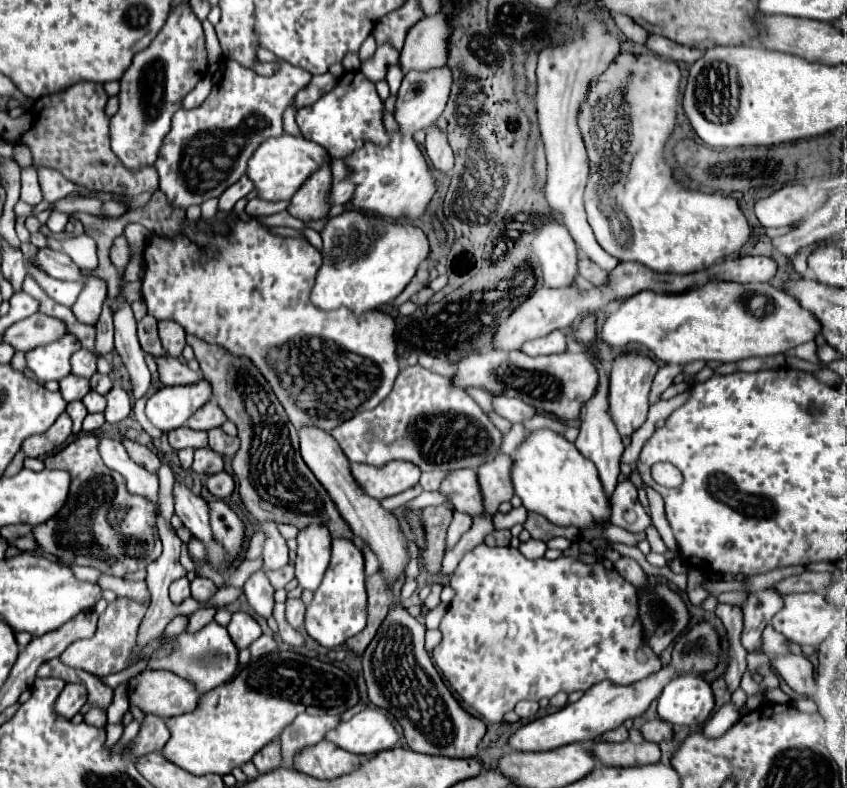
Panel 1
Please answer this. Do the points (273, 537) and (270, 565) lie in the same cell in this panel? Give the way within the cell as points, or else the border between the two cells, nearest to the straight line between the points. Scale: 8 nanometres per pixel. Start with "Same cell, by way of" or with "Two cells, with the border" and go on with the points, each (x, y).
Same cell, by way of (279, 546), (273, 562)

